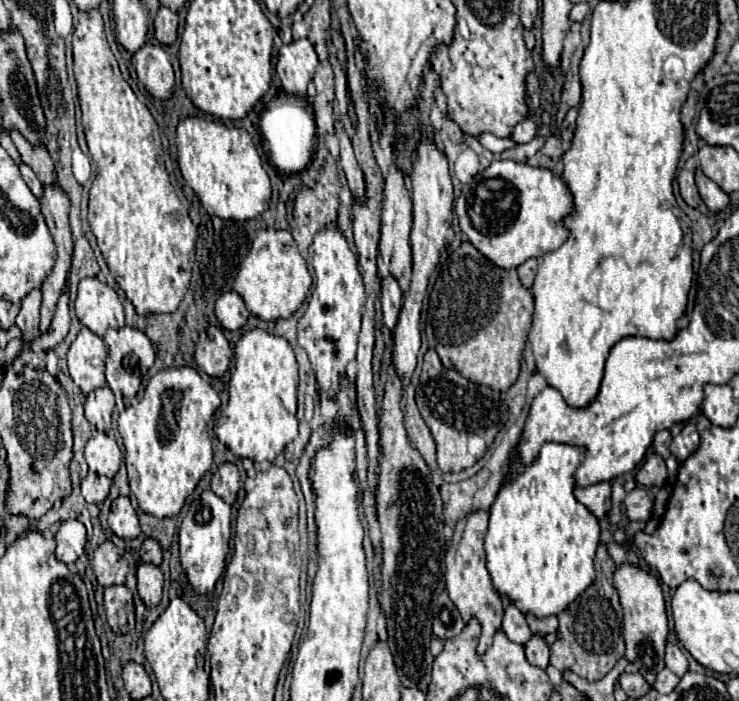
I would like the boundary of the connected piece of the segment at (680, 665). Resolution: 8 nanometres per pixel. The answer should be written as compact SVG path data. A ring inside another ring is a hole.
M668 645L666 647L666 667L670 671L674 671L678 677L682 677L688 671L688 661L686 655L676 647L676 645Z

